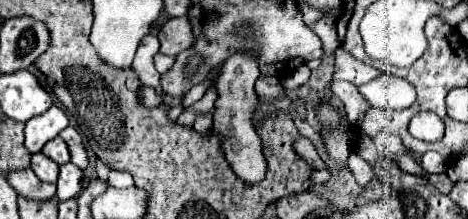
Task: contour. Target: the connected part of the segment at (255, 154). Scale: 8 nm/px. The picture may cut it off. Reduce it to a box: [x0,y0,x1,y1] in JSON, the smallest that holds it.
[213,53,267,185]

